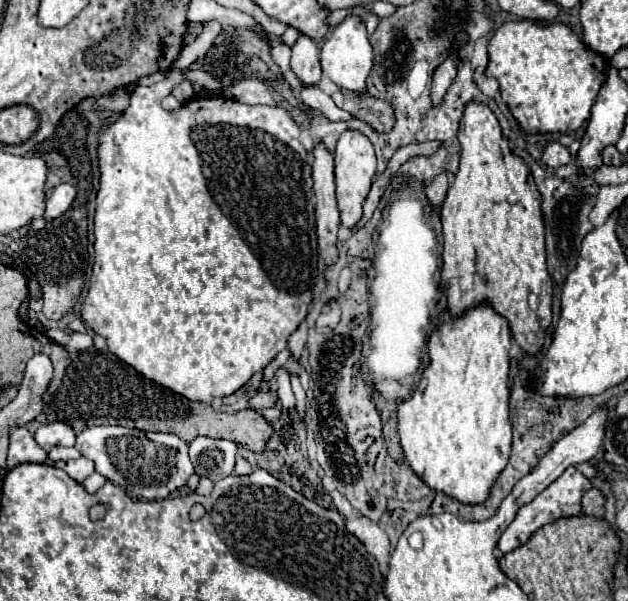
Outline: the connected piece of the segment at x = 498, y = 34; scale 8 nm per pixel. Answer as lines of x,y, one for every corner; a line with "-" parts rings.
536,20
506,22
494,30
488,42
488,66
486,76
496,78
500,84
500,94
512,116
516,118
524,134
566,134
578,130
588,118
598,92
606,80
610,60
594,50
590,50
578,34
562,22
542,24

